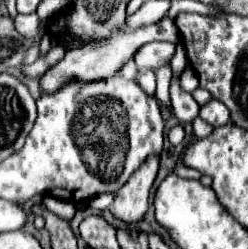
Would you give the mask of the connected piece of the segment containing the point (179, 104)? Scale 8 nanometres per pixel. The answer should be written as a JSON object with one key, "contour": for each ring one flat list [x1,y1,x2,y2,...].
{"contour":[[174,78,170,84,170,100,172,100,172,108,174,108,174,116,182,122,182,124,192,124,192,120,198,116,200,106,198,102,192,98,192,94,186,94,178,80]]}

